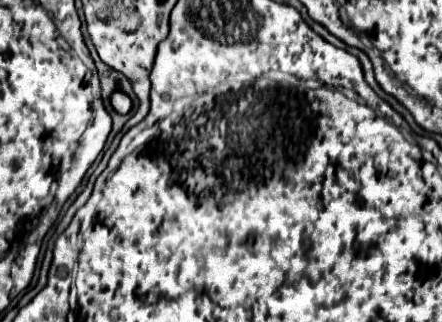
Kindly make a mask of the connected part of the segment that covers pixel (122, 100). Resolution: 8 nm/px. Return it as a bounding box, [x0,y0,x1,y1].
[110,91,132,115]

